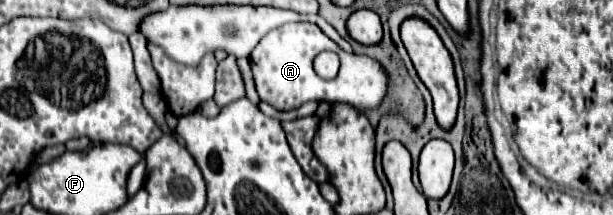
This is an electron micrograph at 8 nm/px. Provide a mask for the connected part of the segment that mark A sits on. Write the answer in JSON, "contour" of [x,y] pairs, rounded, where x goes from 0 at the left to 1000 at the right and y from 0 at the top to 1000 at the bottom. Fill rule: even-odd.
{"contour":[[[504,102],[462,112],[442,140],[409,242],[406,298],[423,456],[452,512],[481,512],[494,474],[511,474],[511,465],[556,474],[582,502],[612,502],[618,493],[631,419],[631,353],[618,307],[618,288],[599,260],[560,242],[540,177],[533,177],[524,149],[517,112]],[[527,233],[543,233],[556,270],[556,326],[543,372],[527,372],[511,326],[511,270]]]}

